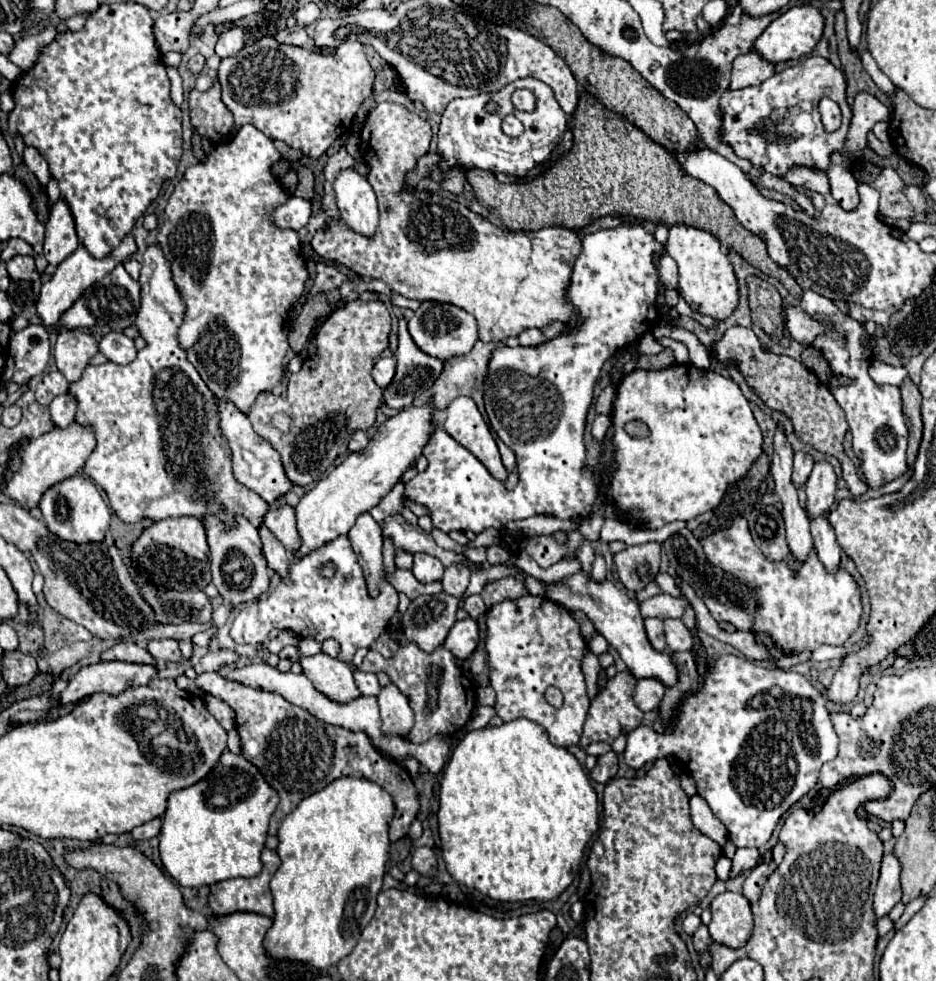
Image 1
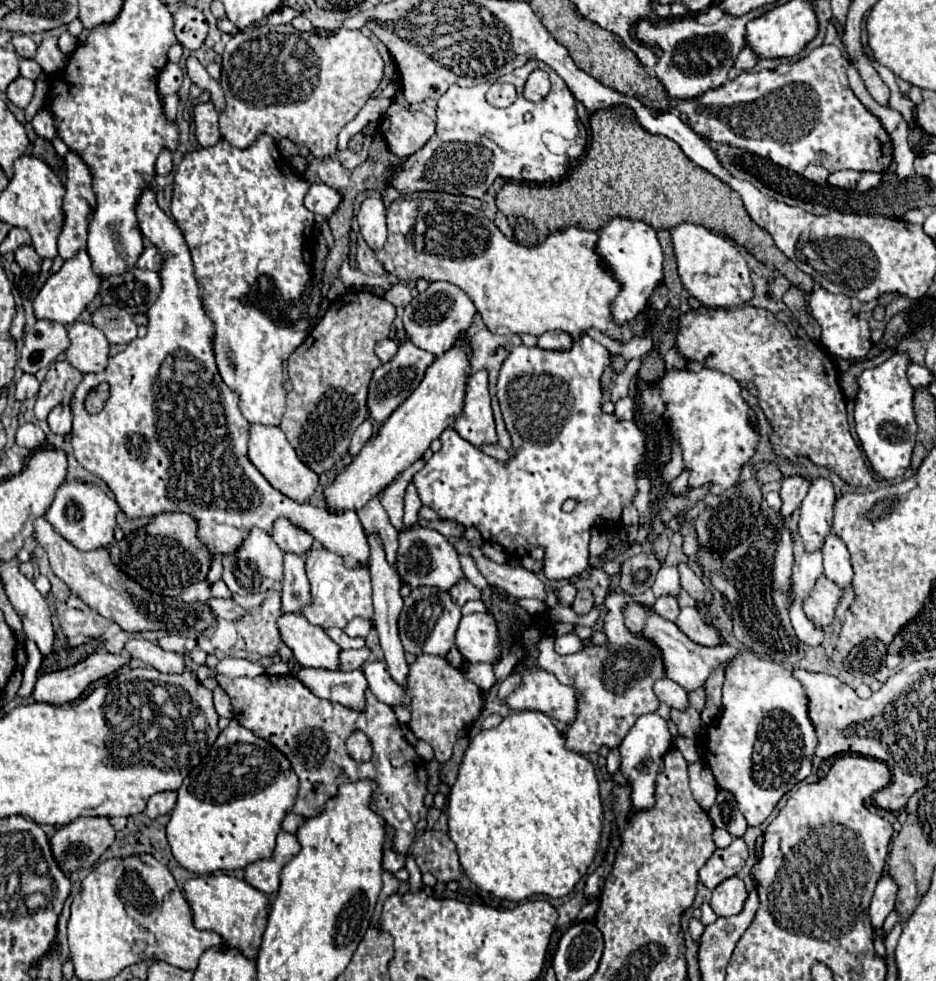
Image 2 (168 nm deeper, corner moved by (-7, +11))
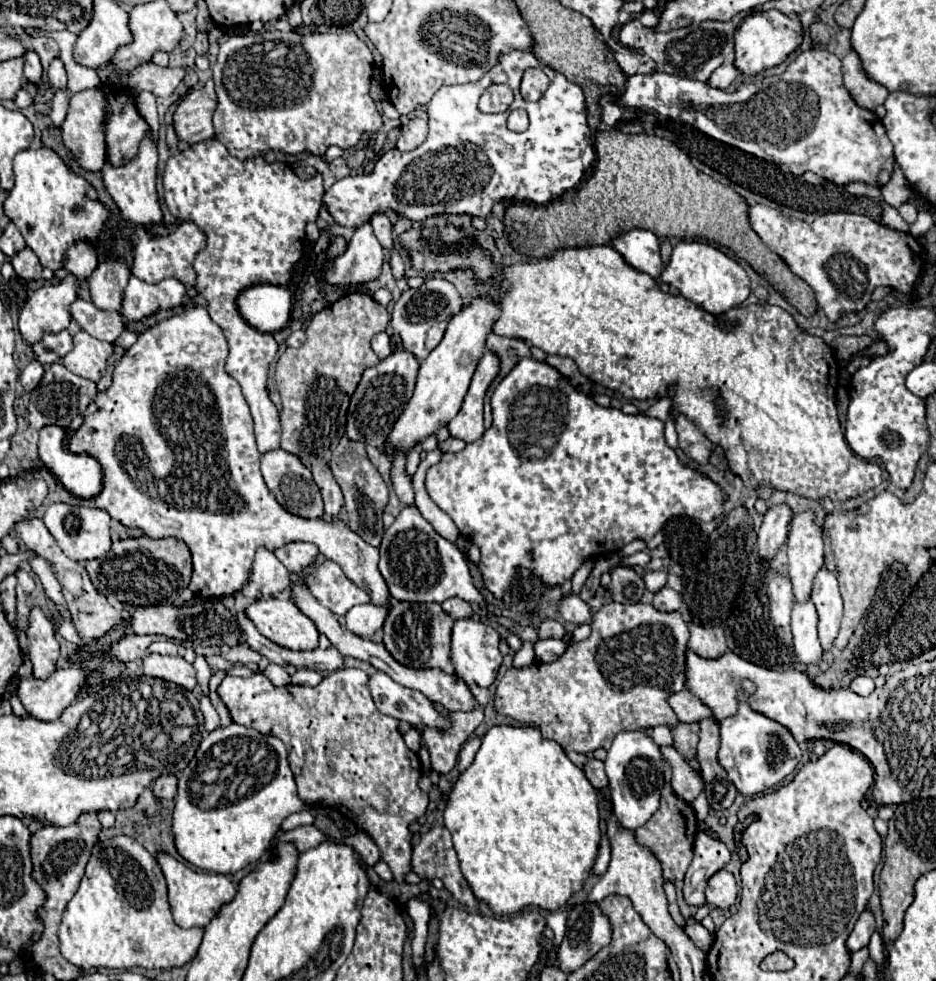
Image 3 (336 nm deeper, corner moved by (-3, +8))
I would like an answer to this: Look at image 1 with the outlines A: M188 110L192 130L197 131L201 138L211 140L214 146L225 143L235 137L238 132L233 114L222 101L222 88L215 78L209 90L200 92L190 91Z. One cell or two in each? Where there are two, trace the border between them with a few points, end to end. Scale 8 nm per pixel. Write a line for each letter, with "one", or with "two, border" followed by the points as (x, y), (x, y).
A: one

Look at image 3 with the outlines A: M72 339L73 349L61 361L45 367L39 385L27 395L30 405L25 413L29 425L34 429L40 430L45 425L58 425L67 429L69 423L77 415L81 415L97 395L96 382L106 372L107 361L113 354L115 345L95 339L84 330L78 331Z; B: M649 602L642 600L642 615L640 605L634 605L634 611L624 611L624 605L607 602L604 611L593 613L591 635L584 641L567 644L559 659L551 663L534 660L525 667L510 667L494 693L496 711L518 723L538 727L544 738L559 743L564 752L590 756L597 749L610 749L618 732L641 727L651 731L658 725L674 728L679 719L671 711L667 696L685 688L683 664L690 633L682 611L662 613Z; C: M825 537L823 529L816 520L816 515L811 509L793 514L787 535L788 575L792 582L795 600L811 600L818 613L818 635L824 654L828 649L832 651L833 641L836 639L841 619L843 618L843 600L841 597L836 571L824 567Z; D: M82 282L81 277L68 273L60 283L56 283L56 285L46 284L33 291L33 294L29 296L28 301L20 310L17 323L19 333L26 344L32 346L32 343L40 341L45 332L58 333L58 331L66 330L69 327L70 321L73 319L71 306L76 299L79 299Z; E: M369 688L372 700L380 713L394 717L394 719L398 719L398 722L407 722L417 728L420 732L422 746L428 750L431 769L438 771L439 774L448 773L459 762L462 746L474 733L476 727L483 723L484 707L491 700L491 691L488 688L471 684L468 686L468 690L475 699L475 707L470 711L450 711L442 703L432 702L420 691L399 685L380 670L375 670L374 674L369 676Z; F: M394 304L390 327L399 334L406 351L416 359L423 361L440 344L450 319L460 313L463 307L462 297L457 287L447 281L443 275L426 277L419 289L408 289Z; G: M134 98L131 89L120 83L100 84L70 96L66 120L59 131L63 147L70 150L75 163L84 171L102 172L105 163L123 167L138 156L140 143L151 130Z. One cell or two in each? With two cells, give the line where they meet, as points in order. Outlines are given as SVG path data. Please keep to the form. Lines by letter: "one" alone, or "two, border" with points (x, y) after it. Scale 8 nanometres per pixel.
A: two, border (59, 361), (75, 374), (95, 382)
B: one
C: two, border (823, 566), (814, 575), (810, 587), (810, 598)
D: one
E: two, border (433, 702), (434, 708), (446, 719), (446, 726), (438, 728), (418, 725), (416, 727)
F: one
G: two, border (99, 86), (105, 101), (105, 112), (102, 120), (105, 162)

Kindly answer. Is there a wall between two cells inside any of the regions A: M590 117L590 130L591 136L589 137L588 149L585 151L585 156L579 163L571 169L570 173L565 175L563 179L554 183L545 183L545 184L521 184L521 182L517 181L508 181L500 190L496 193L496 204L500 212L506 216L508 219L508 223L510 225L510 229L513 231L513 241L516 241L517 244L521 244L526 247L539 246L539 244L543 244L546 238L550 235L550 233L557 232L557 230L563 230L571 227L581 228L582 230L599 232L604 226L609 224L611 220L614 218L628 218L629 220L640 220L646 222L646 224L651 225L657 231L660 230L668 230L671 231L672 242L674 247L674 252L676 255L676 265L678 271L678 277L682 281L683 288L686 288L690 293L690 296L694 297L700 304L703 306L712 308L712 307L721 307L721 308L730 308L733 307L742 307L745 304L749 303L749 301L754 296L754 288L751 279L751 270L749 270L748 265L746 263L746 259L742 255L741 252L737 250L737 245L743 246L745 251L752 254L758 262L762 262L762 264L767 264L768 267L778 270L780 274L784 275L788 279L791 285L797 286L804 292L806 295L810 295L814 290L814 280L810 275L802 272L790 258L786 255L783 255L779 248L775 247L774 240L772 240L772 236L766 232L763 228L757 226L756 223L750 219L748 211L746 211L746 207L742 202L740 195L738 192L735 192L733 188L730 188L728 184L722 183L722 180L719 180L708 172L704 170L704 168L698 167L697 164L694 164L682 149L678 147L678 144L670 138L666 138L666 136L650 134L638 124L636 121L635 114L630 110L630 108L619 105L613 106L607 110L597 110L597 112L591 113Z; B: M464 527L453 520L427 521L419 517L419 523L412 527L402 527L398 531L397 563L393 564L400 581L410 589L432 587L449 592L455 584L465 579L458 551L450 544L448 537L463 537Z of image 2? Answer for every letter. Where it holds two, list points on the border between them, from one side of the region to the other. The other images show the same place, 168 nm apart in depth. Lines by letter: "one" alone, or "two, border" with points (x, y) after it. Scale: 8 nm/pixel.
A: two, border (670, 230), (685, 221), (698, 223), (712, 231), (724, 234), (736, 245)
B: two, border (419, 523), (432, 527), (447, 537)

